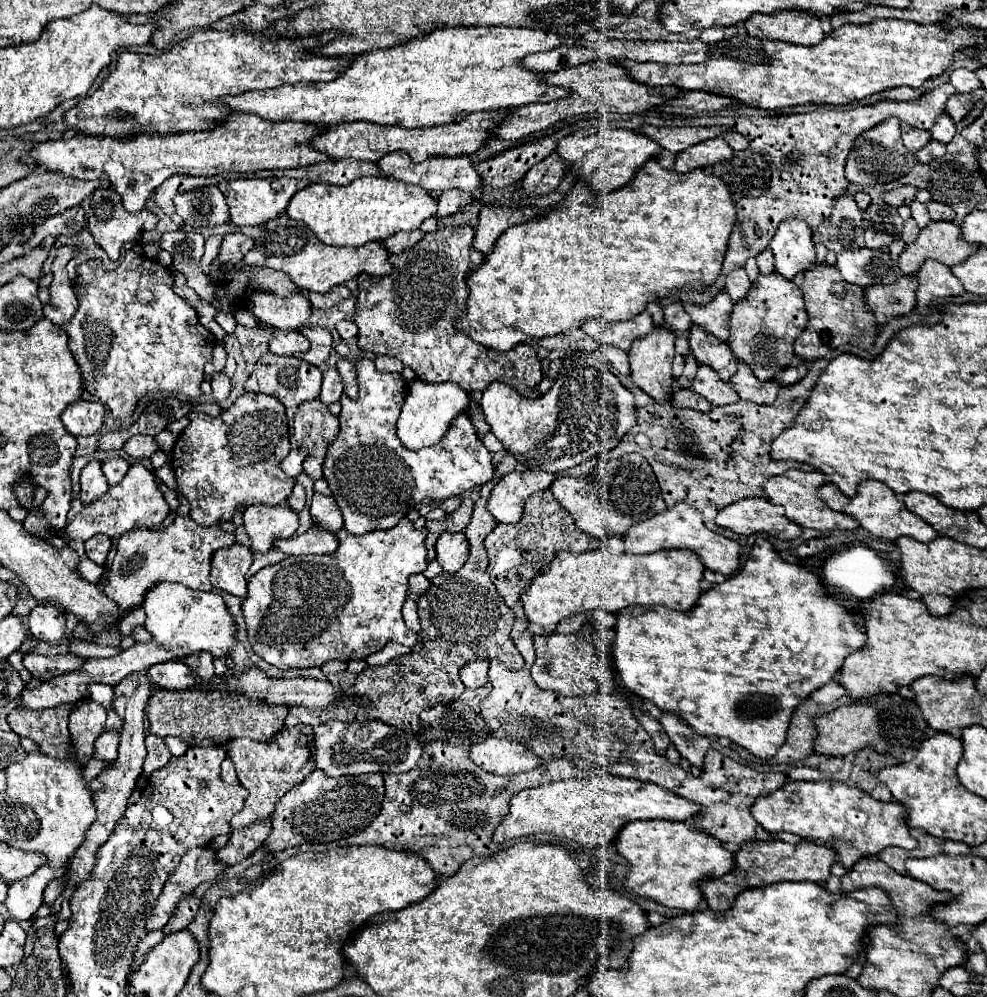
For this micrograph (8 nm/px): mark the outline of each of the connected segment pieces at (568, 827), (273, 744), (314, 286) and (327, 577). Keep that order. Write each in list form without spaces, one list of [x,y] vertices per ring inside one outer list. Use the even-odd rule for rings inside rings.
[[[593,777],[593,779],[567,779],[535,789],[523,789],[511,799],[511,811],[507,819],[497,827],[493,841],[505,843],[523,835],[561,835],[569,841],[581,843],[585,847],[597,847],[603,843],[613,843],[619,829],[637,819],[667,819],[667,821],[687,821],[701,813],[701,807],[687,801],[655,783],[643,783],[631,777]]]
[[[295,725],[295,727],[283,729],[269,743],[259,743],[259,741],[251,741],[247,737],[241,737],[241,739],[227,743],[225,749],[237,769],[237,777],[239,777],[241,785],[249,791],[243,811],[239,815],[235,815],[235,819],[231,819],[231,831],[249,827],[261,819],[271,817],[277,801],[293,785],[301,783],[315,767],[311,763],[313,761],[311,759],[311,751],[313,751],[313,727],[311,725]]]
[[[279,215],[265,223],[263,233],[255,237],[255,245],[247,251],[245,259],[237,263],[243,267],[271,267],[283,271],[291,277],[291,281],[299,287],[299,291],[315,291],[325,293],[335,285],[341,285],[359,273],[369,275],[387,275],[391,273],[391,263],[387,261],[389,253],[381,243],[365,243],[361,247],[333,247],[321,243],[315,233],[301,221],[289,219],[287,215]]]
[[[403,517],[395,529],[375,529],[367,535],[351,535],[349,531],[339,529],[339,547],[335,553],[285,557],[283,561],[261,569],[249,579],[249,595],[243,599],[243,613],[253,651],[267,663],[287,671],[319,667],[331,659],[367,659],[367,655],[381,651],[389,641],[413,647],[417,635],[405,625],[401,609],[407,599],[409,575],[427,569],[425,537],[425,529],[415,529],[407,517]]]

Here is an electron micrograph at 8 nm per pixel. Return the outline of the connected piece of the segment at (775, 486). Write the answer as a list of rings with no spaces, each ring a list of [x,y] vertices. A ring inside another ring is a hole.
[[[789,469],[781,475],[771,477],[765,485],[763,485],[763,497],[767,497],[771,503],[775,505],[783,505],[785,507],[785,515],[787,519],[795,521],[799,527],[811,527],[817,531],[833,531],[833,529],[857,529],[859,521],[855,521],[853,517],[845,515],[845,513],[837,513],[833,509],[829,509],[819,497],[817,491],[819,487],[825,483],[825,477],[817,471],[807,473],[807,471],[799,471],[799,469]]]

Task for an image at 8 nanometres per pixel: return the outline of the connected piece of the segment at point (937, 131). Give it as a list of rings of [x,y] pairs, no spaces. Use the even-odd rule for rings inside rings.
[[[941,115],[939,119],[937,119],[937,123],[933,125],[933,131],[931,131],[931,135],[933,135],[933,139],[935,141],[939,141],[939,143],[943,143],[943,145],[947,145],[947,143],[951,143],[951,139],[953,139],[953,135],[955,135],[955,123],[951,123],[951,119],[949,119],[949,115]]]

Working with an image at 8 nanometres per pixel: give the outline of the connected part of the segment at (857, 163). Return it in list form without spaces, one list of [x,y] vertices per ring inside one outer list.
[[[889,117],[883,123],[879,123],[877,127],[859,135],[859,139],[855,139],[855,145],[847,157],[845,177],[859,187],[873,187],[879,183],[891,183],[903,175],[907,175],[907,171],[911,171],[911,167],[915,163],[917,163],[915,155],[903,147],[899,121],[895,117]]]

